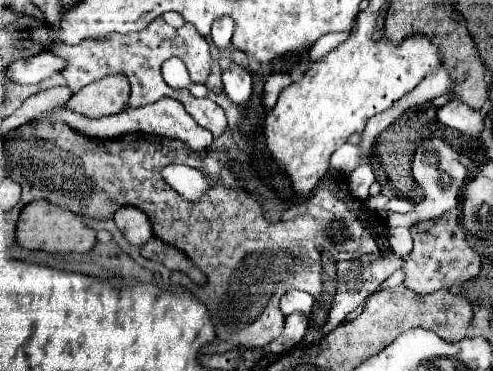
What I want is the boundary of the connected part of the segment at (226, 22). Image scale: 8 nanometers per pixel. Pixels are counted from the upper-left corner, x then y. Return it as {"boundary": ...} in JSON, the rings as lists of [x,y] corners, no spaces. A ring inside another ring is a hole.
{"boundary":[[[219,18],[219,20],[215,20],[215,22],[213,22],[213,30],[211,30],[211,34],[215,34],[215,36],[213,36],[213,42],[215,42],[217,46],[225,48],[225,46],[231,42],[233,30],[235,30],[233,18]]]}

